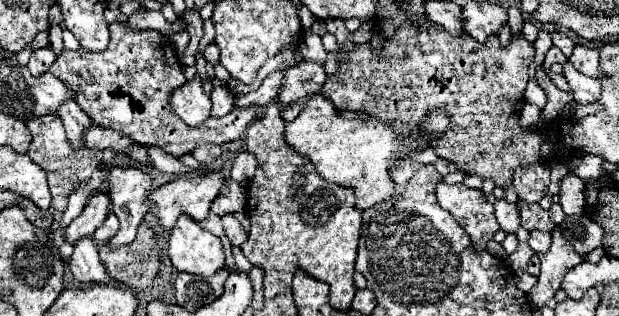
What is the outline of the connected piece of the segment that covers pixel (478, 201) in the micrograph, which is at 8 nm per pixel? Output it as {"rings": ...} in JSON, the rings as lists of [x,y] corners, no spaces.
{"rings":[[[440,183],[436,187],[438,203],[454,215],[454,219],[464,227],[470,235],[472,247],[476,251],[486,249],[486,243],[500,229],[494,217],[494,205],[488,203],[482,191],[470,189],[466,185],[446,185]]]}

